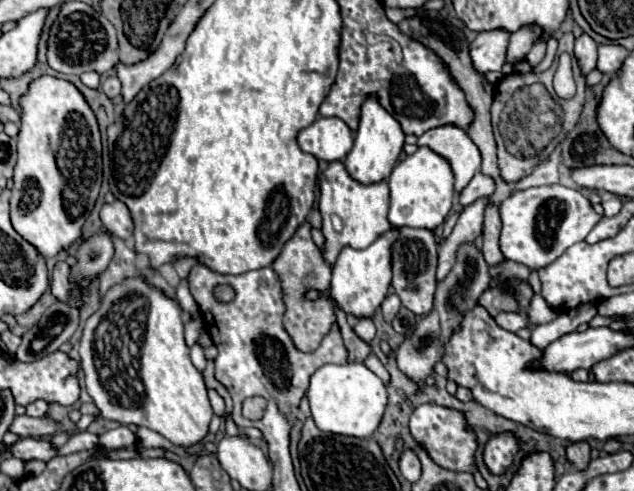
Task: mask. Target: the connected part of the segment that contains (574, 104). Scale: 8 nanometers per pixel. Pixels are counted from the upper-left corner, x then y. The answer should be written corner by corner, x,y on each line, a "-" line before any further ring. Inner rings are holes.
573,63
573,73
575,73
575,83
577,83
577,95
573,99
569,99
569,101
557,99
557,103
565,111
565,119
563,119
565,131
571,131
577,125
577,121
581,117
581,109
585,105
585,77
581,75
577,63

